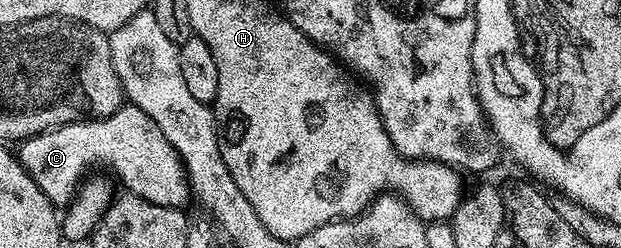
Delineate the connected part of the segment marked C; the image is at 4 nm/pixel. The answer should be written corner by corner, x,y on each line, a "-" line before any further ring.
131,102
121,104
118,111
109,116
75,120
73,124
32,136
19,148
21,166
55,206
72,203
76,189
89,175
91,164
101,164
109,168
104,169
109,173
116,172
115,179
120,179
125,184
123,187
135,196
146,198
146,202
183,209
184,203
190,200
188,172
176,148
166,142
166,134
158,130
158,122

